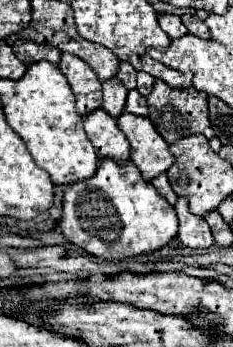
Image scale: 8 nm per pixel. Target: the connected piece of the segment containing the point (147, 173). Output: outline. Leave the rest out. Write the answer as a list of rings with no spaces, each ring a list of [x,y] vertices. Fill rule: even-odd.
[[[122,113],[116,121],[120,131],[130,141],[130,161],[140,169],[144,181],[152,181],[156,175],[168,171],[174,163],[174,155],[168,151],[168,143],[158,135],[146,117]]]

